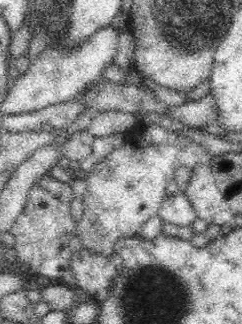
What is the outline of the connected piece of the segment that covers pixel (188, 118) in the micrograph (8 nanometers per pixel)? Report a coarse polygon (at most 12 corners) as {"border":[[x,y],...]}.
{"border":[[200,100],[169,108],[163,115],[184,127],[215,124],[215,102]]}

